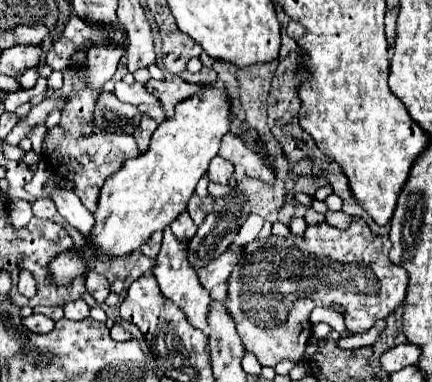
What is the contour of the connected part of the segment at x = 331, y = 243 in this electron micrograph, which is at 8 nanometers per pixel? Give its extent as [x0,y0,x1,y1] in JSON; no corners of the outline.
[226,216,408,366]

